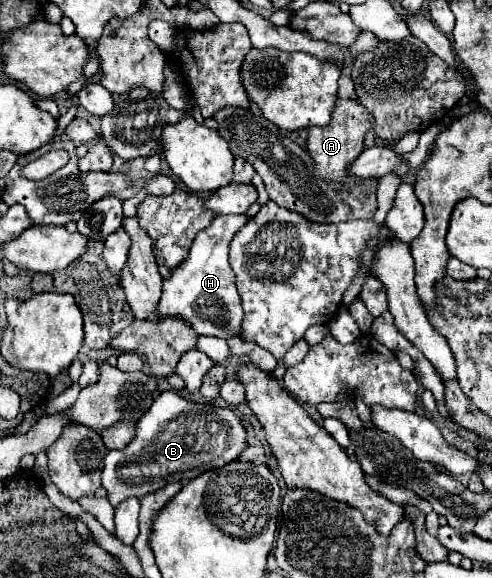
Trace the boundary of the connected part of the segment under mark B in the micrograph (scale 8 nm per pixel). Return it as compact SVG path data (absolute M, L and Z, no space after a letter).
M161 392L151 410L139 420L137 436L127 450L111 450L105 456L103 488L115 508L121 500L155 492L169 482L193 480L203 470L221 468L241 458L247 448L247 430L231 408L219 408L209 402L197 404L177 392Z

